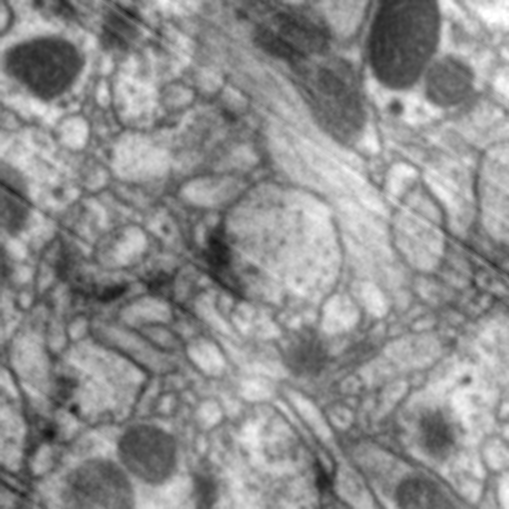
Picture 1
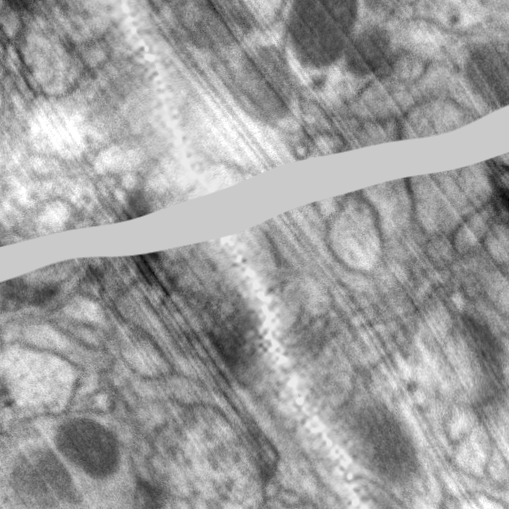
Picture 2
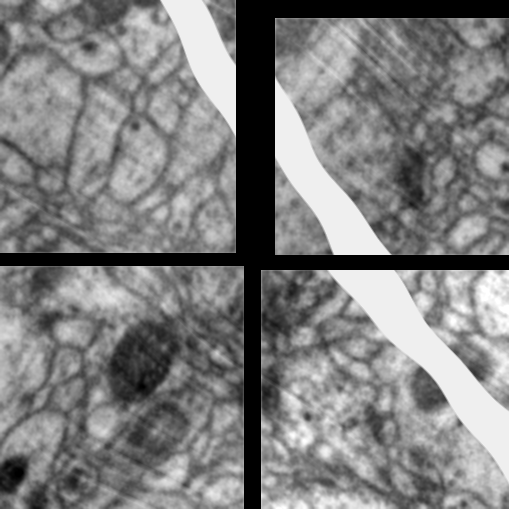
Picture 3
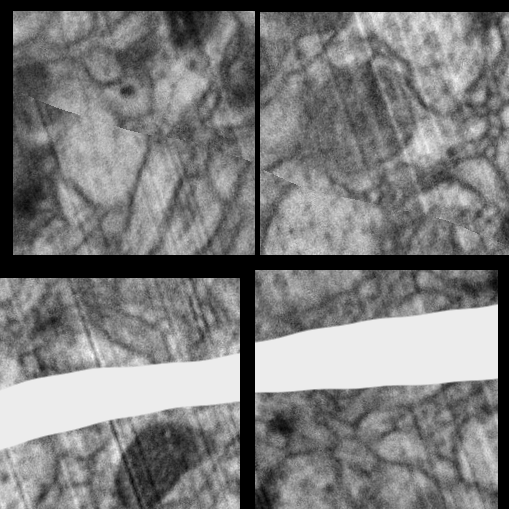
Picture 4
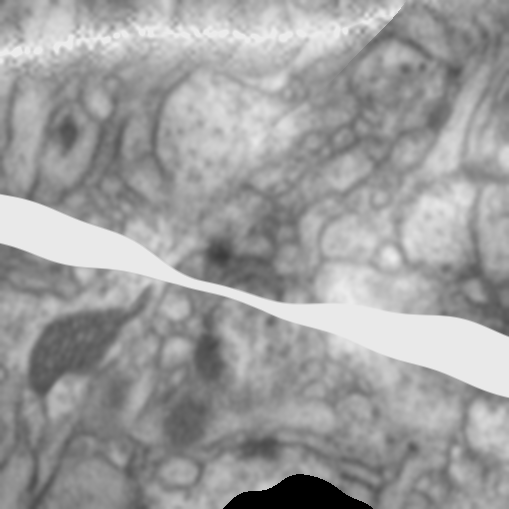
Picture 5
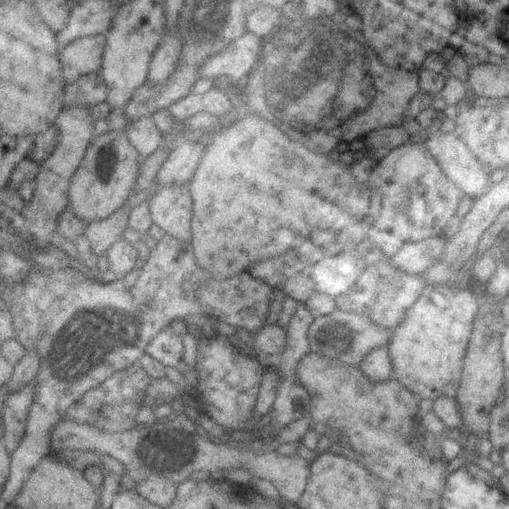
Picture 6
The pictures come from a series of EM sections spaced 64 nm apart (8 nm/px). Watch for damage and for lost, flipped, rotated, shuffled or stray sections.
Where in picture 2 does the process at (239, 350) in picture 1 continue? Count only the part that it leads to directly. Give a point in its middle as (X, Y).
(130, 307)

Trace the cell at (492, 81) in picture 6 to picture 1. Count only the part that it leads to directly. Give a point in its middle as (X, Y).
(72, 133)

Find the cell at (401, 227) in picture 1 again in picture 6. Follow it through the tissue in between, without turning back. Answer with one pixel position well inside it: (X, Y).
(108, 177)

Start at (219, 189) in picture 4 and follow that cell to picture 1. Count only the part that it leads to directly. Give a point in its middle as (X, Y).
(399, 176)

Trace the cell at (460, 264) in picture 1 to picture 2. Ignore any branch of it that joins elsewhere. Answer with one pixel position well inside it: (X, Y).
(392, 276)

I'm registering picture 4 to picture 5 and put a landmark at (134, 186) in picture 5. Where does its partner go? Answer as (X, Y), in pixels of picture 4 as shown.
(218, 295)

